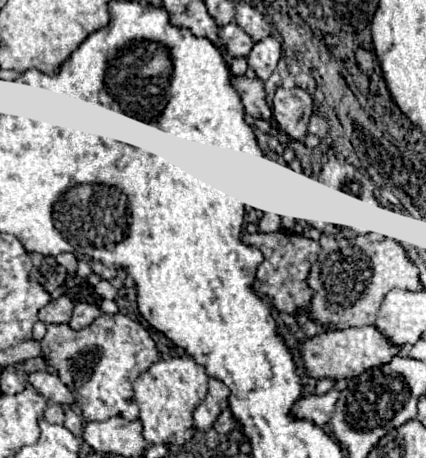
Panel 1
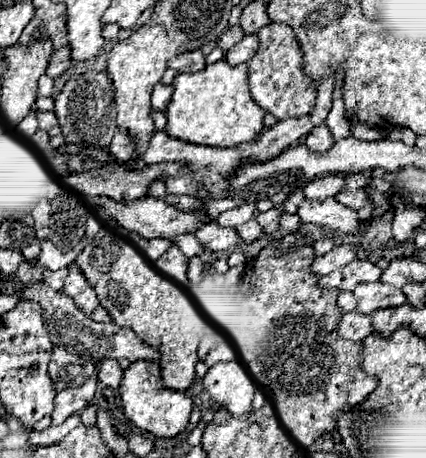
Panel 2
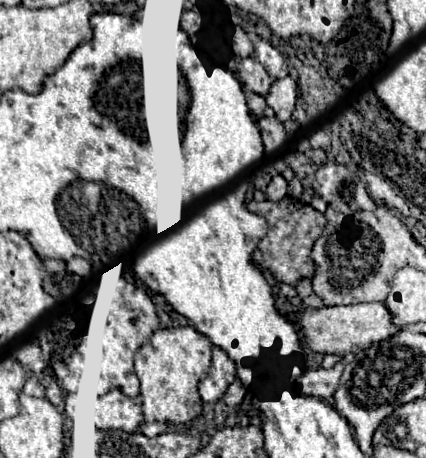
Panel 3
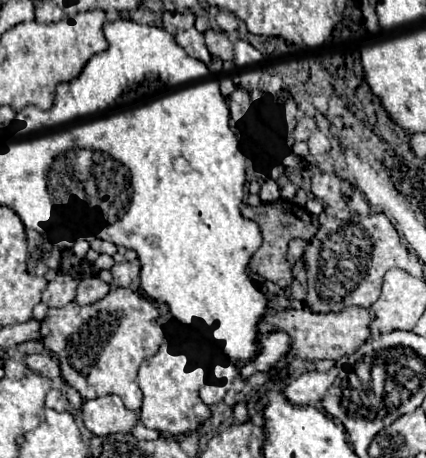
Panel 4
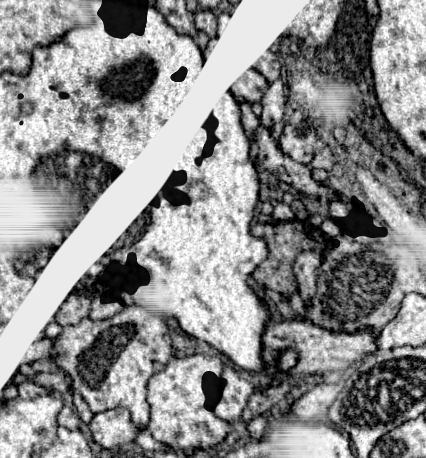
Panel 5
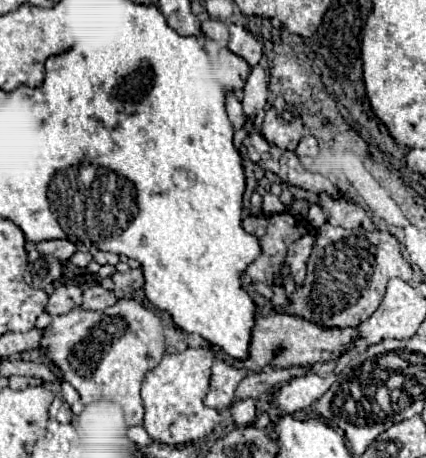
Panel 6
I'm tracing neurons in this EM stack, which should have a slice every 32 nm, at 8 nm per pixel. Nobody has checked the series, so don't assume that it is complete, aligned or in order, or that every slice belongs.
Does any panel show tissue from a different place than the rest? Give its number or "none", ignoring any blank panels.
2

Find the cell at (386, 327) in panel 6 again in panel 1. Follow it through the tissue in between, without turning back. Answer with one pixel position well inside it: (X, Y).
(404, 315)

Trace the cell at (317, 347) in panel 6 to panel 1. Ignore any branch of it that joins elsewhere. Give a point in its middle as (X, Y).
(337, 354)

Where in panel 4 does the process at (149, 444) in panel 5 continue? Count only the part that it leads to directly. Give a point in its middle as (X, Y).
(141, 432)

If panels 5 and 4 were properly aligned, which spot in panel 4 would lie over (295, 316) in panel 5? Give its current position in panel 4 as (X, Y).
(286, 304)

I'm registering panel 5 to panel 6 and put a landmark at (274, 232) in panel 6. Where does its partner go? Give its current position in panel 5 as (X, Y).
(281, 239)

